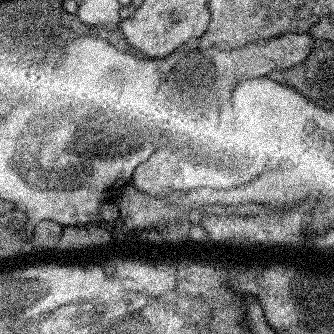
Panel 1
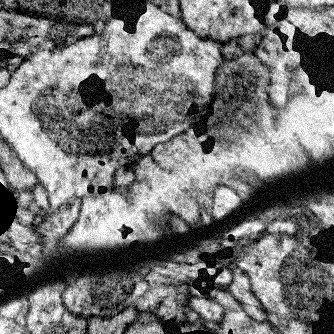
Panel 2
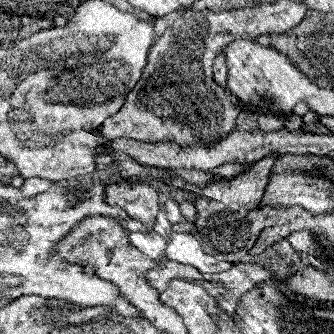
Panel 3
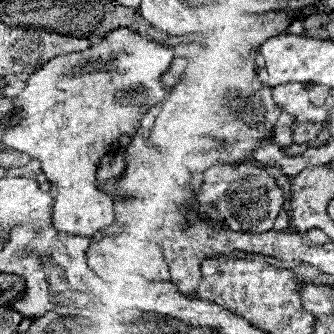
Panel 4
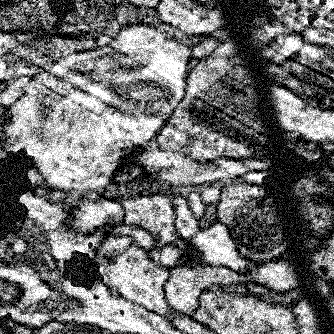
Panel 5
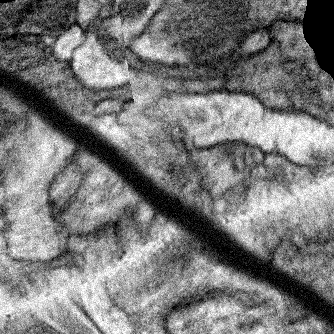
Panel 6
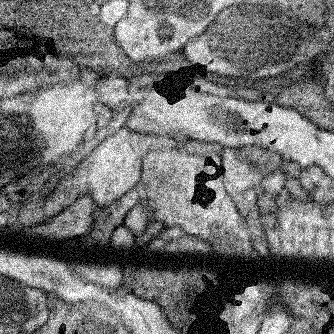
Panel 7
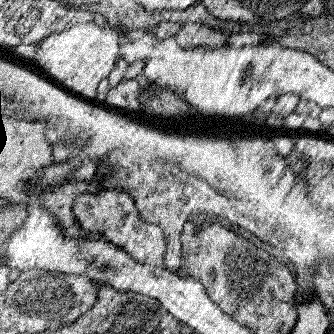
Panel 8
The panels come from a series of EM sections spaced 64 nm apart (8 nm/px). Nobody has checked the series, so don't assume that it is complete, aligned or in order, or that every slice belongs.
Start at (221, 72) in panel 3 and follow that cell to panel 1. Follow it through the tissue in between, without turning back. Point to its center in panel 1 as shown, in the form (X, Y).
(225, 102)

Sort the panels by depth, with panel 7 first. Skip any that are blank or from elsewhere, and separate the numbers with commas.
7, 8, 6, 4, 5, 3, 1, 2

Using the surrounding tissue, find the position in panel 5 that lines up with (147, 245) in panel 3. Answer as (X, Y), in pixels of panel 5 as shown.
(170, 258)

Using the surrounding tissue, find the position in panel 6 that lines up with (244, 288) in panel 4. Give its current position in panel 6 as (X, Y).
(220, 333)

